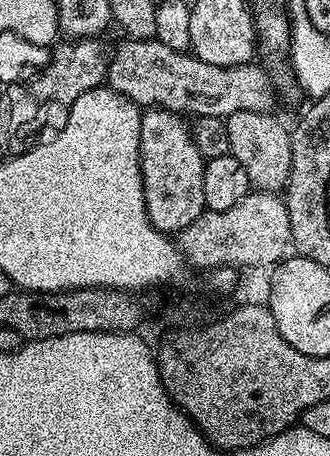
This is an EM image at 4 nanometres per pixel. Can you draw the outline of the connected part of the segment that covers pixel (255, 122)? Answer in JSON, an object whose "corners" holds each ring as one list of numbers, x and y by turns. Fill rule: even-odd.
{"corners":[[238,111,227,116,226,121,230,154,237,157,237,161,241,161,241,166,245,168,245,173,249,173,252,188,279,193,286,188,291,168,291,133,273,116,266,111]]}

